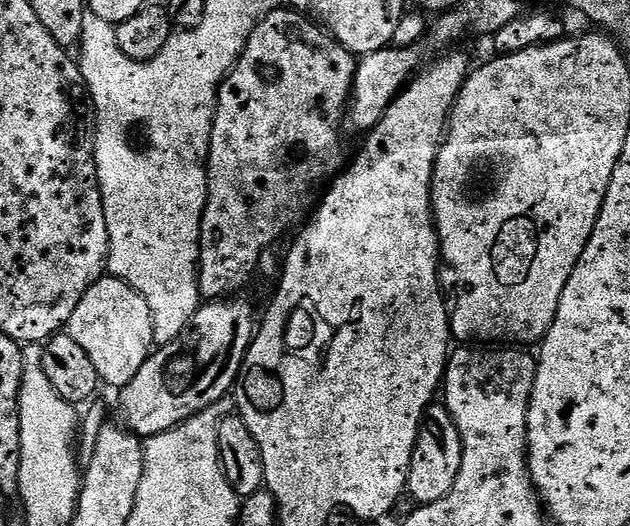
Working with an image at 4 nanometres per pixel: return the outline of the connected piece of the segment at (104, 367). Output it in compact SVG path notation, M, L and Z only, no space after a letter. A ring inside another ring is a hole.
M111 274L86 290L82 302L78 302L78 310L74 310L66 325L66 332L90 354L90 362L94 362L94 370L98 370L101 381L115 390L123 390L142 370L156 344L154 318L150 306L146 306L146 298Z

